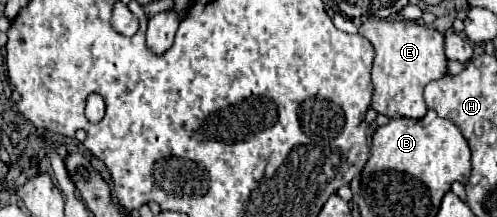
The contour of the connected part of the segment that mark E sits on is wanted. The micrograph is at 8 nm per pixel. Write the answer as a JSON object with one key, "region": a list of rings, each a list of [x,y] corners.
{"region":[[[366,20],[358,34],[374,46],[372,64],[372,108],[388,118],[424,118],[428,108],[424,104],[424,86],[446,76],[444,36],[422,22],[410,20]]]}

